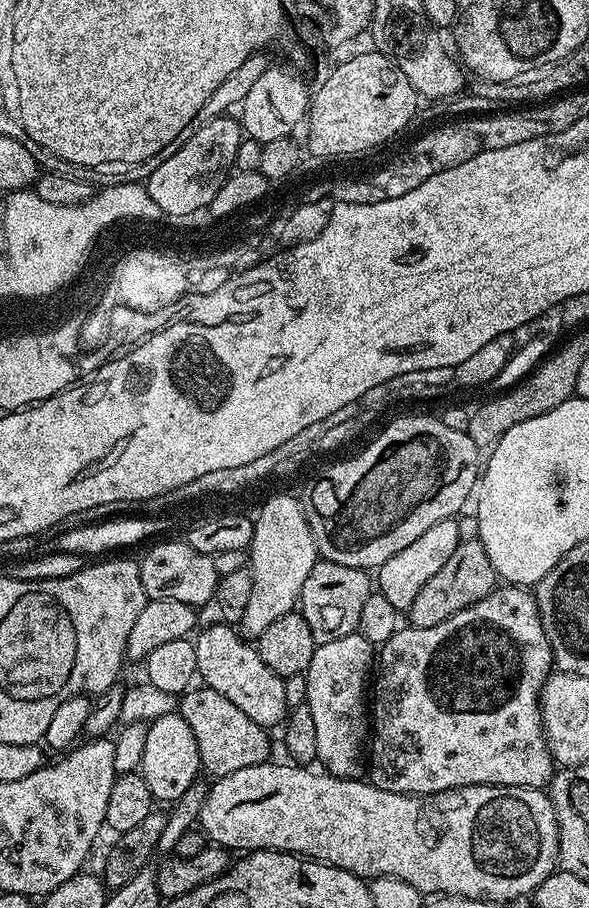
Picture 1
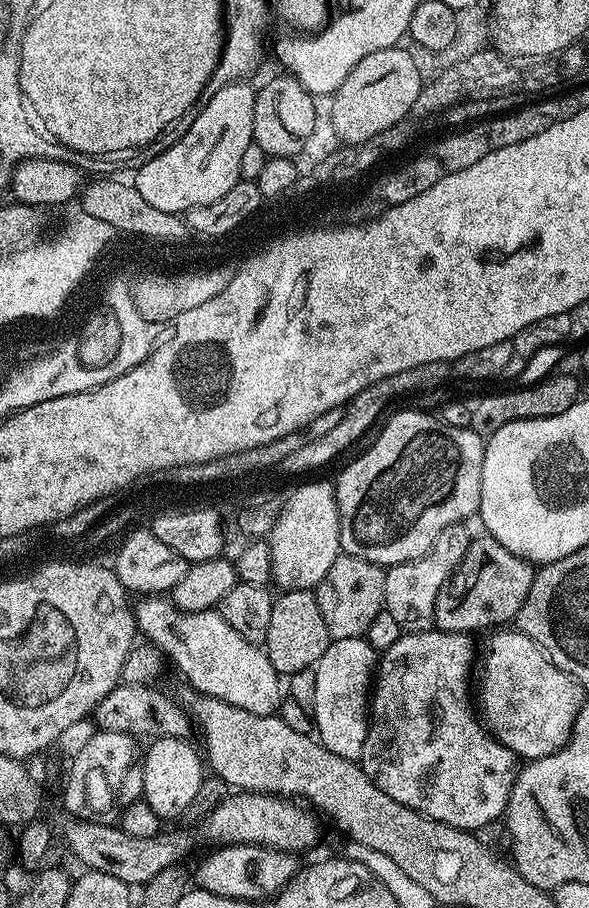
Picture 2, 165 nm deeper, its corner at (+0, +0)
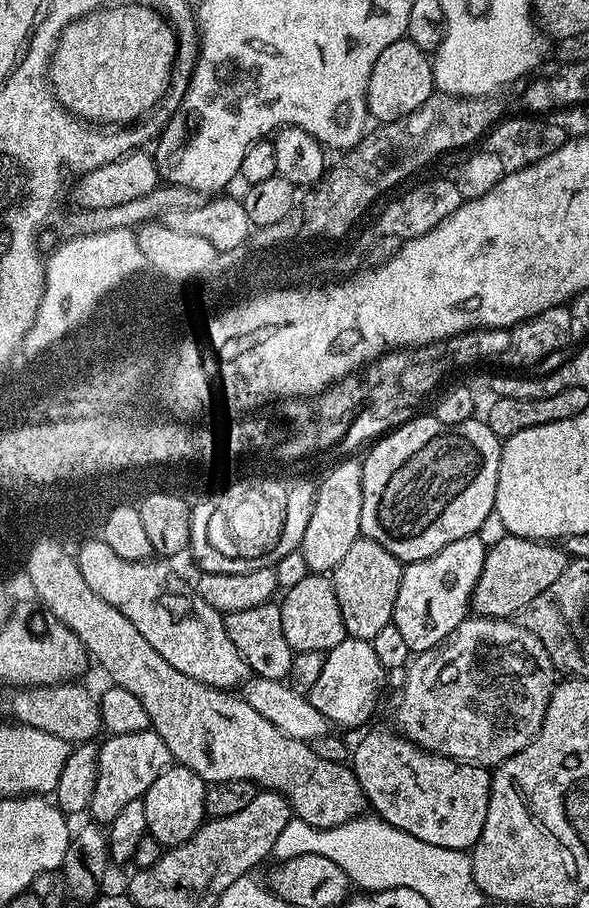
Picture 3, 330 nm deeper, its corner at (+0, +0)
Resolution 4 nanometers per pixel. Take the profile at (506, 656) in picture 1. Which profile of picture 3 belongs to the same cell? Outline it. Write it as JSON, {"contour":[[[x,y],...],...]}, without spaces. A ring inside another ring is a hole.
{"contour":[[[376,728],[366,733],[350,752],[350,767],[362,786],[367,807],[390,826],[406,834],[414,834],[414,838],[430,842],[430,846],[472,849],[482,834],[486,810],[490,806],[492,778],[489,769],[478,764],[463,764],[437,752],[428,752],[412,743],[408,737],[388,728]]]}

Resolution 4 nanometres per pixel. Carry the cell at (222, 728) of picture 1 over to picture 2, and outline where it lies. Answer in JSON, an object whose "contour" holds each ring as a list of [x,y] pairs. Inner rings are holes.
{"contour":[[[121,682],[117,684],[114,690],[110,690],[110,694],[106,694],[106,698],[102,698],[102,702],[98,702],[94,713],[94,724],[99,731],[102,732],[117,732],[118,734],[130,734],[137,738],[155,738],[165,736],[166,738],[174,738],[175,736],[184,738],[189,734],[188,731],[193,731],[194,725],[187,712],[180,707],[175,699],[172,700],[164,693],[159,692],[156,686],[149,684],[128,684]]]}

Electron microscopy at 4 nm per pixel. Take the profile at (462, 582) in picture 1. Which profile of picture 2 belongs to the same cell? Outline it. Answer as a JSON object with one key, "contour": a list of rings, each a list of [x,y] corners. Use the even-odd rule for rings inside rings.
{"contour":[[[488,535],[471,541],[466,558],[438,594],[438,602],[434,604],[435,627],[441,632],[477,634],[483,628],[492,630],[507,625],[504,624],[507,620],[508,623],[515,621],[536,574],[537,569],[531,562],[518,558],[518,554],[510,554],[494,537]]]}

